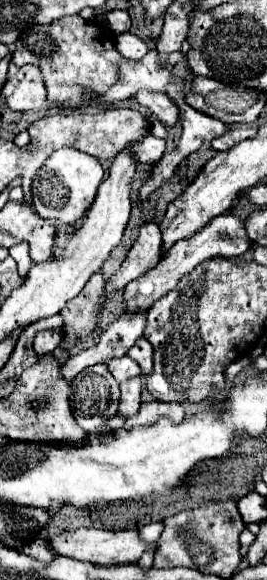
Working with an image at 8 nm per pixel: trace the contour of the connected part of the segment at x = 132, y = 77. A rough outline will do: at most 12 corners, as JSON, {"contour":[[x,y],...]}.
{"contour":[[156,49],[142,59],[118,63],[118,83],[98,103],[130,99],[138,89],[164,93],[170,69],[184,57],[156,65]]}

